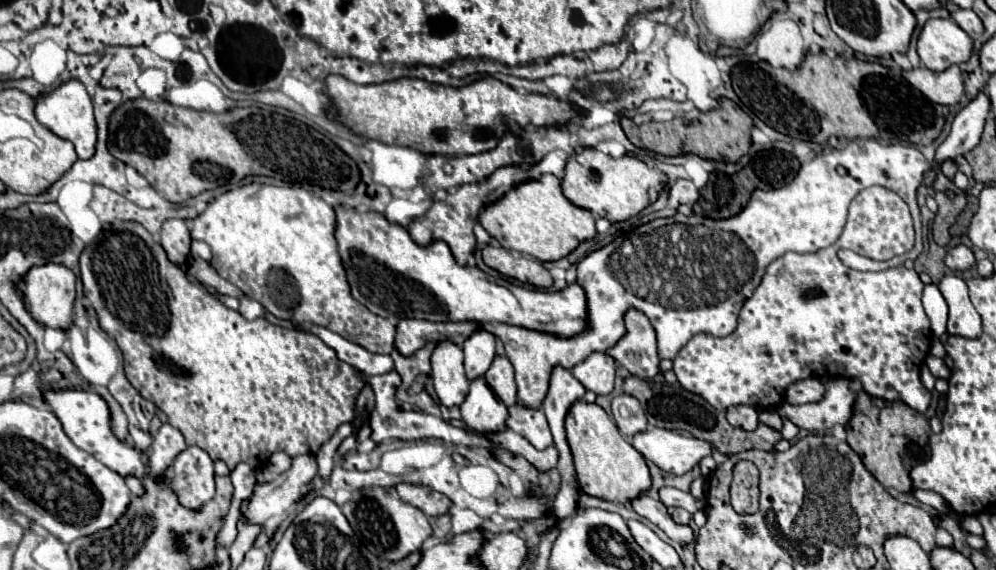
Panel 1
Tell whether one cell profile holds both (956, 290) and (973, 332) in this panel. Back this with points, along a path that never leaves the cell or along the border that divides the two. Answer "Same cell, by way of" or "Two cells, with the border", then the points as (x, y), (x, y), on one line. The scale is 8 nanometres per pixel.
Same cell, by way of (973, 331)

